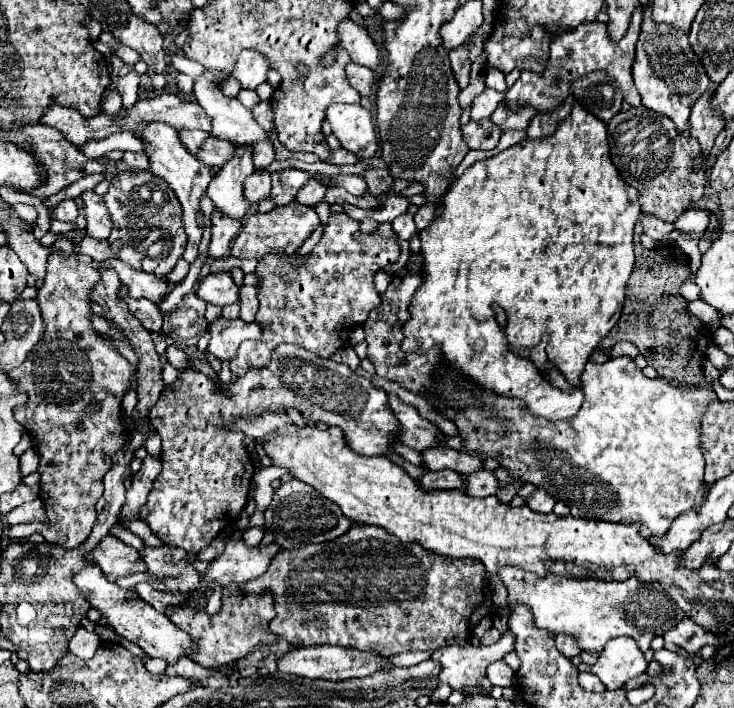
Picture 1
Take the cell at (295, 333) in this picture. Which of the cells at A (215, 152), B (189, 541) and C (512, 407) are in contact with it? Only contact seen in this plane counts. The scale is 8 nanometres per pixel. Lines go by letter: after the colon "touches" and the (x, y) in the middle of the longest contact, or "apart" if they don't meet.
A: apart
B: touches (289, 343)
C: touches (379, 303)

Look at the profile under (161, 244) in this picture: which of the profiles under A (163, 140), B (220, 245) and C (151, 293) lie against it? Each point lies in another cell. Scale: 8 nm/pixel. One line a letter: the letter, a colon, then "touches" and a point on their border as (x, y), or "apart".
A: touches (179, 203)
B: apart
C: touches (141, 269)

